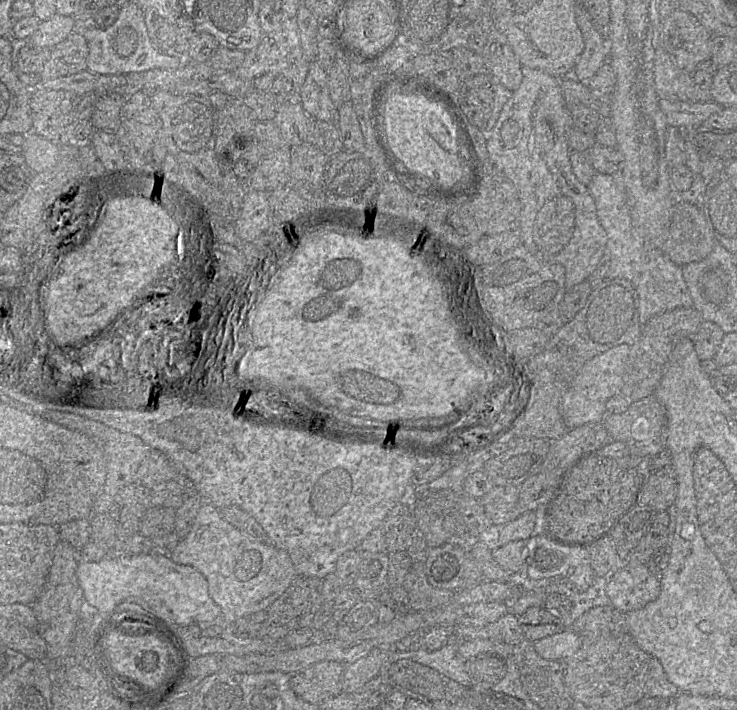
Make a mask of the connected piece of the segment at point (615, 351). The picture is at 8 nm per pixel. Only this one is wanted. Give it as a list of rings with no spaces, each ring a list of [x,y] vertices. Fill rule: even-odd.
[[[620,344],[593,357],[583,365],[561,403],[561,415],[569,430],[586,424],[602,424],[607,415],[607,401],[620,393],[623,387],[629,351],[628,344]]]

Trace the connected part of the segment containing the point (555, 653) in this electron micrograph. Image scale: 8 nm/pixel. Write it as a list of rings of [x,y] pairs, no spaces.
[[[564,629],[534,643],[536,652],[542,658],[560,662],[573,655],[580,647],[581,638],[572,629]]]

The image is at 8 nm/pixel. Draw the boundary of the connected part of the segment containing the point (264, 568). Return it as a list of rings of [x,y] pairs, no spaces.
[[[204,502],[188,535],[170,554],[176,564],[198,570],[207,580],[208,593],[221,608],[222,621],[233,624],[237,619],[270,606],[296,577],[290,556],[270,543],[249,538],[228,523],[217,507]]]

